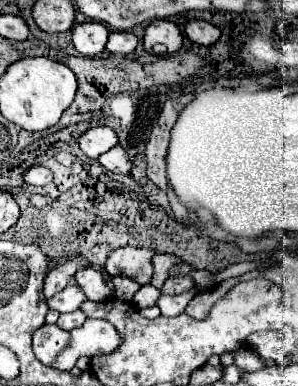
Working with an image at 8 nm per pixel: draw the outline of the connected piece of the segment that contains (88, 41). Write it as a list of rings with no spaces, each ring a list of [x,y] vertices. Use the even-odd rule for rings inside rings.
[[[77,23],[73,27],[73,45],[75,49],[83,55],[83,57],[95,57],[99,55],[105,45],[107,45],[107,37],[109,37],[109,29],[103,23]]]

